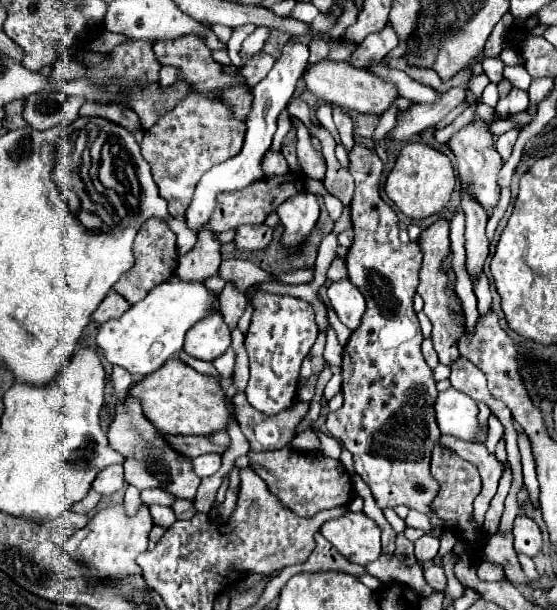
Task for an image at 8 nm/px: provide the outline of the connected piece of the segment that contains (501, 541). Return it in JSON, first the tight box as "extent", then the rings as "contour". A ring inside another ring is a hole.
{"extent":[483,533,529,583],"contour":[[[495,533],[487,539],[487,545],[483,549],[483,559],[491,561],[495,565],[501,565],[505,569],[505,575],[513,583],[523,583],[529,581],[525,573],[521,571],[521,565],[517,561],[517,553],[513,549],[513,533]]]}

